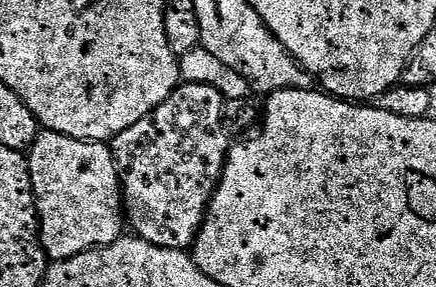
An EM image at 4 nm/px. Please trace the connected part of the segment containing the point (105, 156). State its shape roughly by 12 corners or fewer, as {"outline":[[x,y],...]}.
{"outline":[[41,129],[26,157],[52,262],[125,237],[111,145]]}

